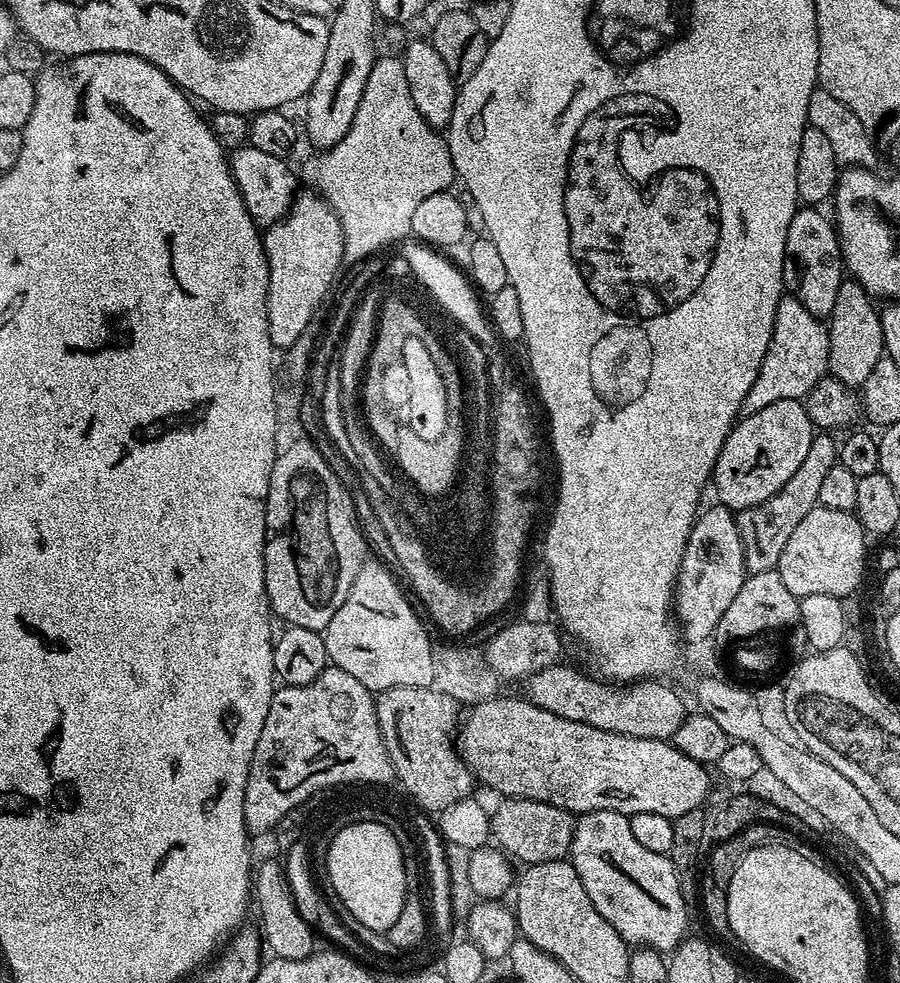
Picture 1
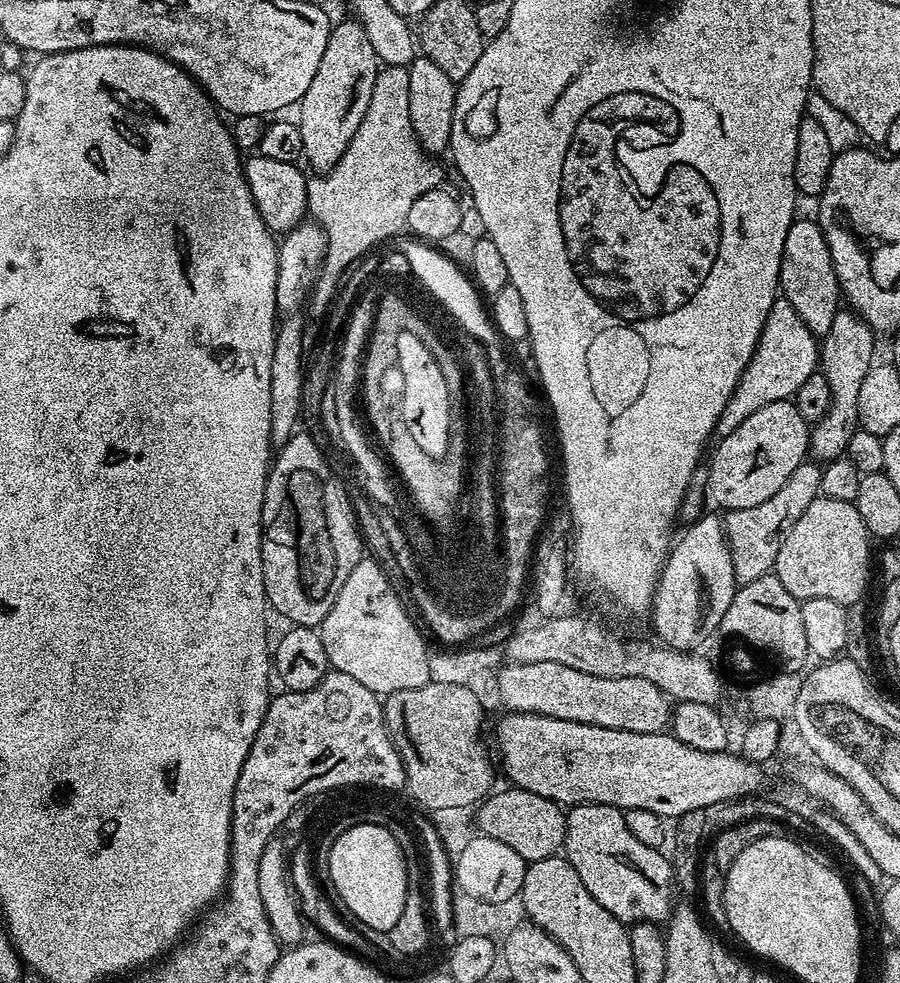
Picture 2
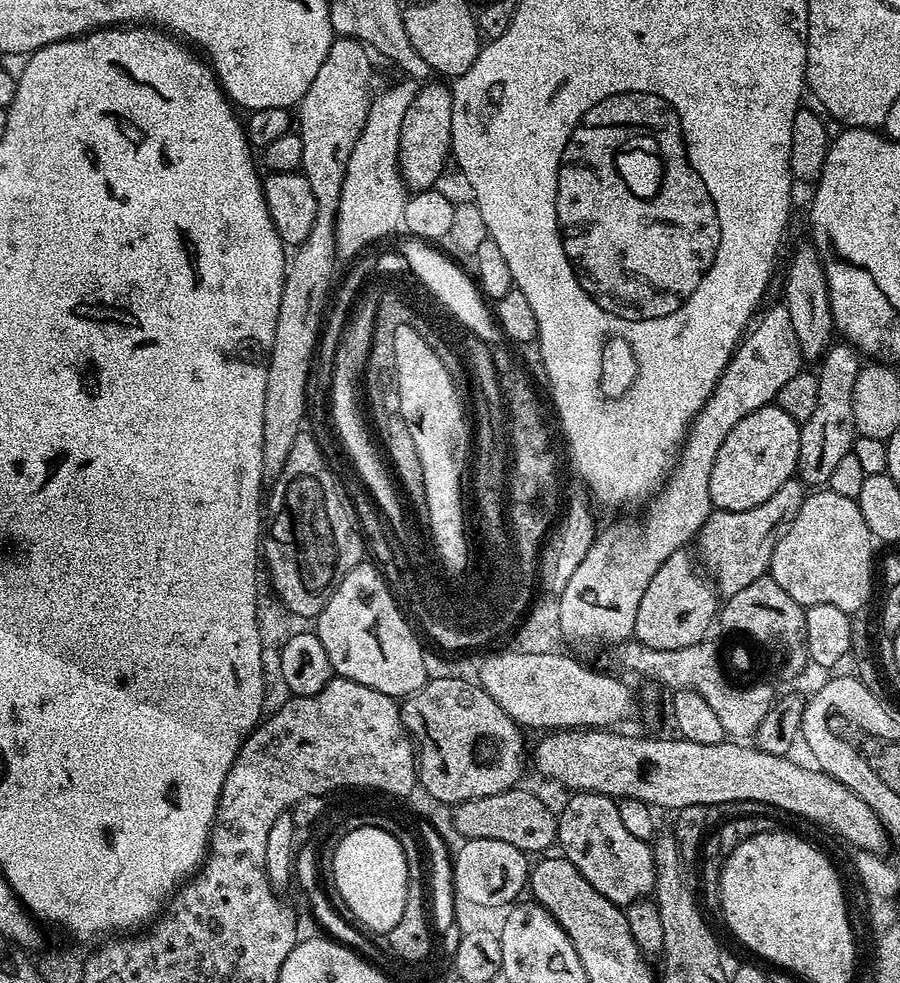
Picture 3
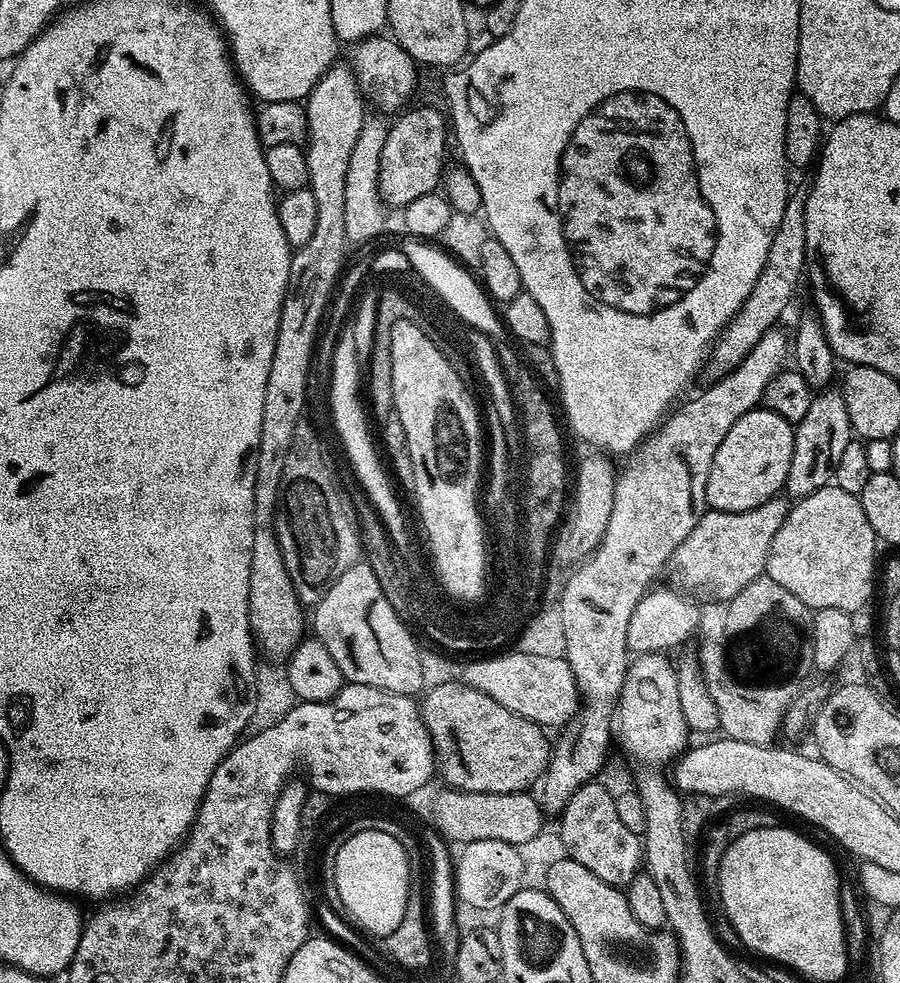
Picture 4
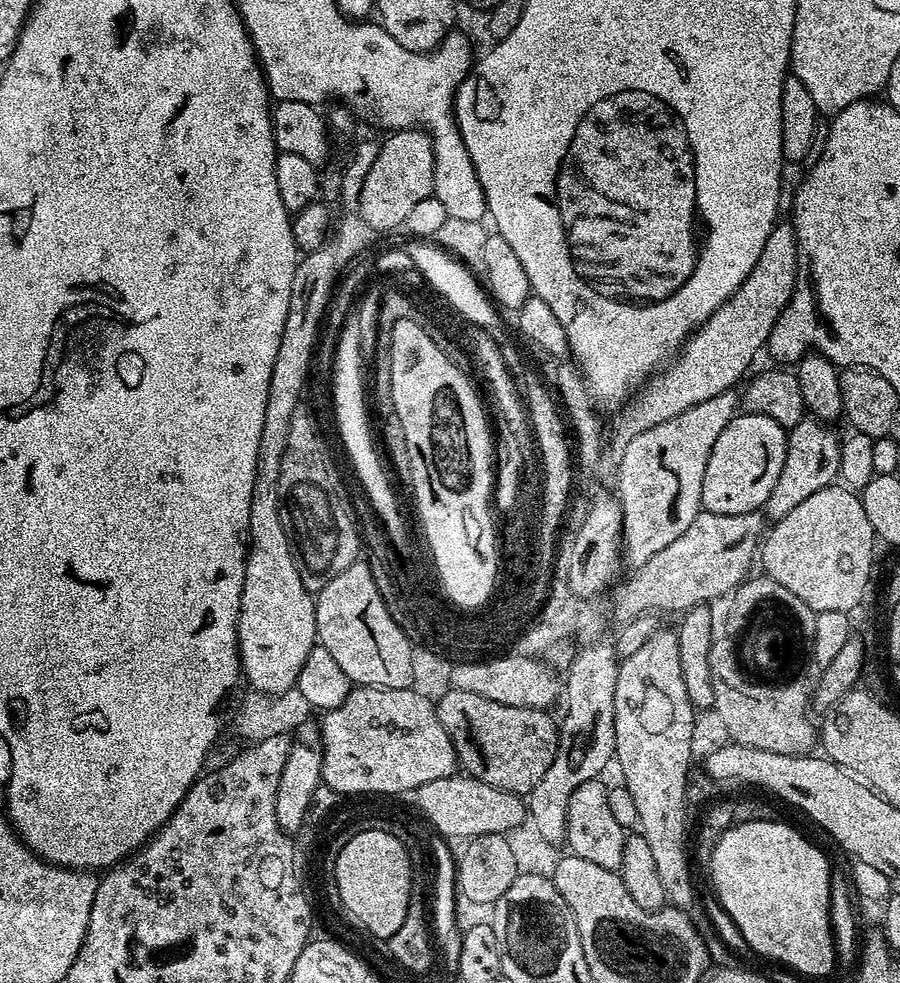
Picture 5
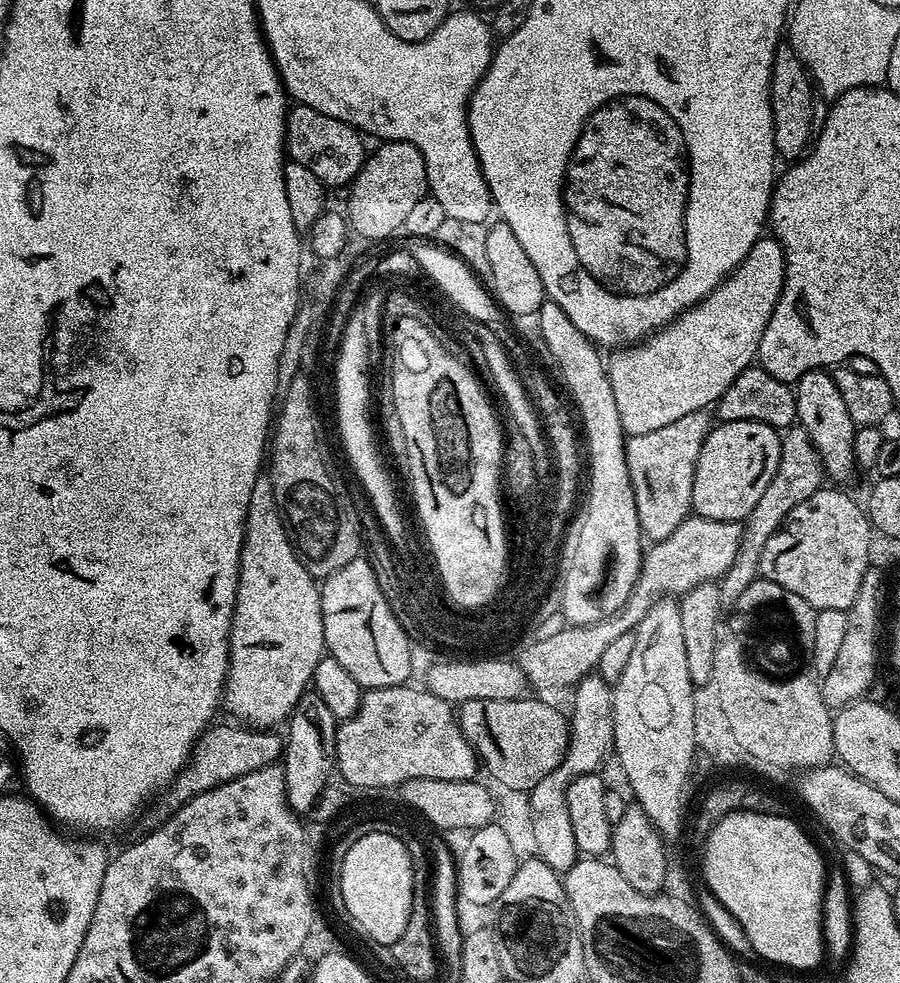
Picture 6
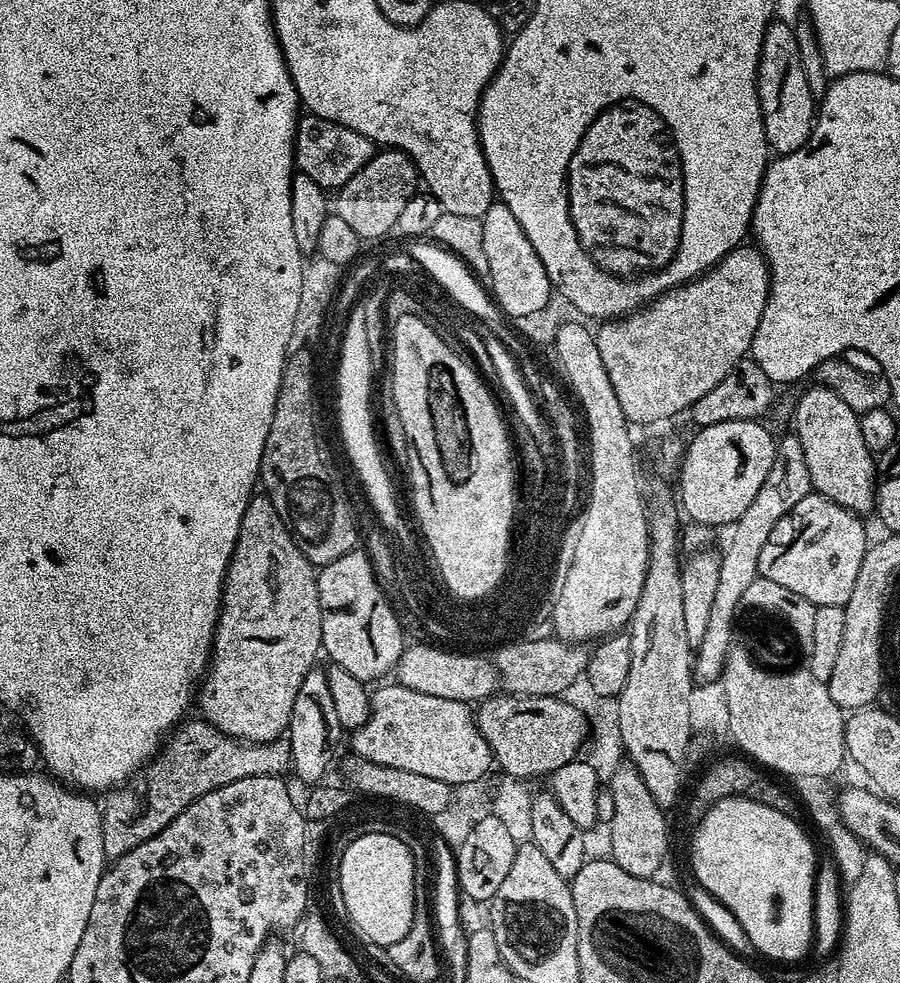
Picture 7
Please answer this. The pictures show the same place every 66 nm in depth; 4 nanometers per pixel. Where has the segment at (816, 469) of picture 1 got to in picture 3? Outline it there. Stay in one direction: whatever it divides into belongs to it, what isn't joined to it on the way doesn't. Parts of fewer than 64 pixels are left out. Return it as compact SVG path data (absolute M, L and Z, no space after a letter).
M793 478L770 494L762 506L733 512L713 510L706 518L698 537L698 556L721 597L738 594L738 590L750 586L750 582L762 578L771 569L774 546L778 546L782 534L791 526L794 518L798 518L798 510L802 510L805 495L805 485Z

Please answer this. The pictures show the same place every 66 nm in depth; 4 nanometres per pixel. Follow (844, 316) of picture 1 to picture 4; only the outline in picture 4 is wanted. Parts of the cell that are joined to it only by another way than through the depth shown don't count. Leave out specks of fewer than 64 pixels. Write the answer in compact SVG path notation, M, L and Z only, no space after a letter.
M829 386L813 395L806 418L794 425L794 458L790 458L790 474L784 483L786 492L789 492L787 495L792 498L809 496L814 494L814 490L822 490L833 483L838 461L842 459L842 450L846 450L853 438L843 391L839 387Z

